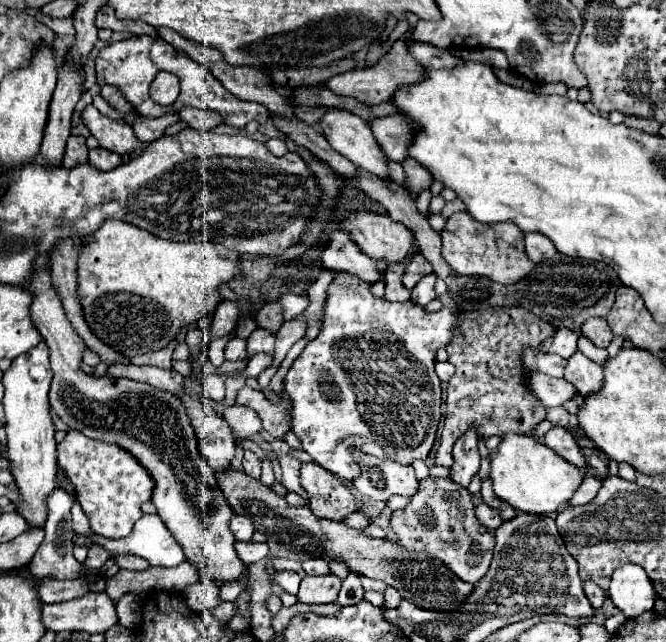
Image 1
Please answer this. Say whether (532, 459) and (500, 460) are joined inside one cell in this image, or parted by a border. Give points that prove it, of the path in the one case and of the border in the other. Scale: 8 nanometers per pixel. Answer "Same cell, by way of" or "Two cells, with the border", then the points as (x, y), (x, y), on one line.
Same cell, by way of (521, 457)

